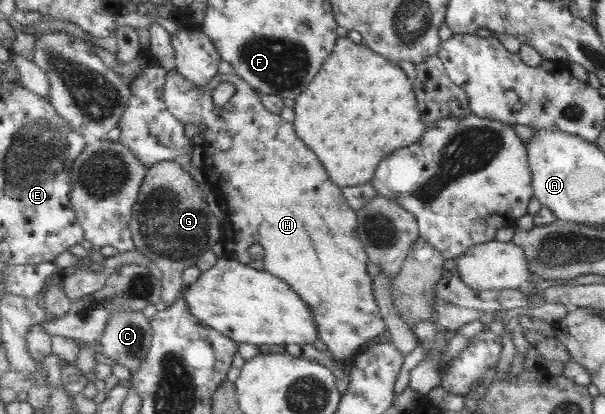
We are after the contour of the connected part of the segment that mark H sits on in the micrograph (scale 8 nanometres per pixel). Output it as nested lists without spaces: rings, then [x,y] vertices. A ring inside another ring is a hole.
[[[176,69],[170,70],[167,72],[163,97],[169,112],[173,112],[184,124],[194,124],[201,130],[198,140],[205,149],[204,168],[207,180],[217,194],[225,214],[225,256],[272,272],[291,284],[314,309],[322,341],[327,344],[339,365],[357,357],[361,353],[361,346],[367,346],[383,336],[389,330],[389,325],[382,315],[382,308],[375,294],[376,281],[369,274],[370,253],[359,236],[359,210],[349,204],[343,188],[331,180],[319,156],[297,136],[295,124],[271,112],[258,89],[236,72],[219,73],[209,84],[199,86],[187,80]],[[221,82],[233,83],[237,92],[226,106],[217,107],[213,92]],[[257,242],[266,250],[262,260],[252,260],[249,254],[249,248]]]

